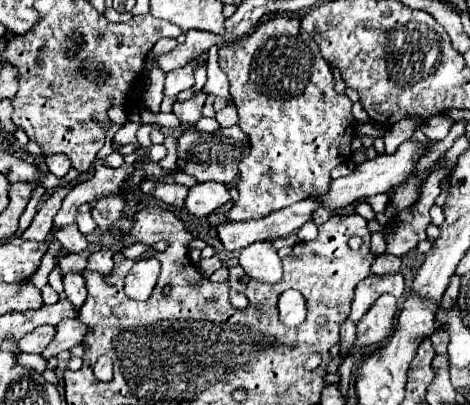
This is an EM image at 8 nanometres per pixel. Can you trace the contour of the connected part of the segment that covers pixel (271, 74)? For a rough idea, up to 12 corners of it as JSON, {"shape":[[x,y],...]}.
{"shape":[[272,16],[224,44],[250,136],[228,220],[330,188],[356,120],[332,68]]}

